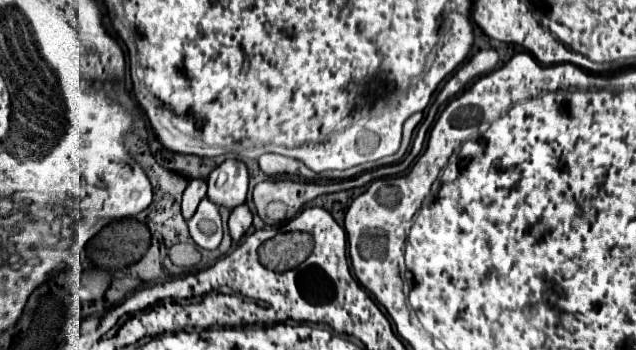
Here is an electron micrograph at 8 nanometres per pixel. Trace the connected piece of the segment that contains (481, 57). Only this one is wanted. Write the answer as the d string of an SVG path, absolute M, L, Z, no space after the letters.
M483 49L479 53L475 53L467 63L463 63L443 85L443 89L437 93L435 97L435 107L441 107L447 99L455 97L457 93L461 93L473 79L491 73L497 65L497 51L495 49Z

